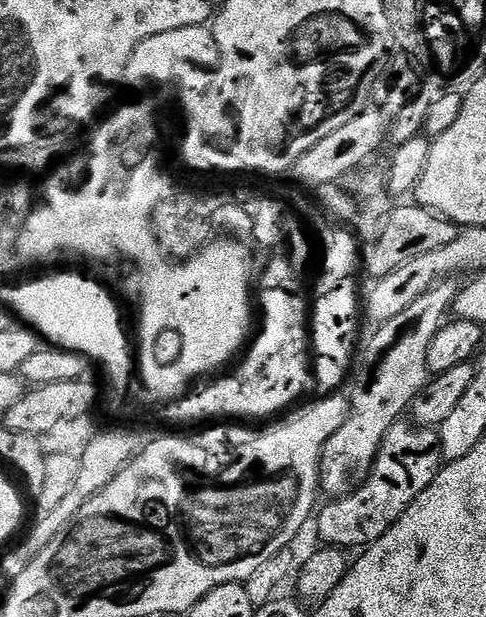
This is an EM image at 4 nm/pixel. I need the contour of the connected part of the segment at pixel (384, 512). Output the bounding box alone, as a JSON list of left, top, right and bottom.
[315,421,443,549]

